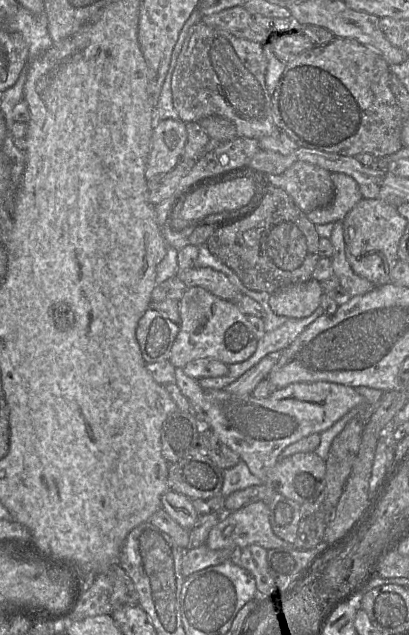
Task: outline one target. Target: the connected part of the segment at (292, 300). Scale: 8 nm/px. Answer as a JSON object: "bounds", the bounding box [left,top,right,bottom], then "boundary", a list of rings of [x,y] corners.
{"bounds":[269,279,323,319],"boundary":[[[312,279],[275,291],[269,303],[277,315],[301,319],[310,316],[320,306],[323,294],[321,283]]]}

